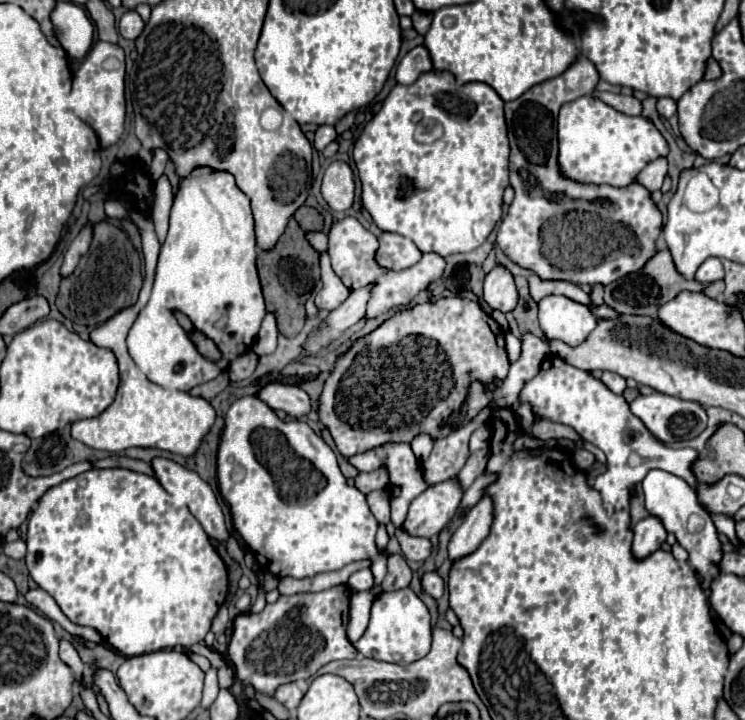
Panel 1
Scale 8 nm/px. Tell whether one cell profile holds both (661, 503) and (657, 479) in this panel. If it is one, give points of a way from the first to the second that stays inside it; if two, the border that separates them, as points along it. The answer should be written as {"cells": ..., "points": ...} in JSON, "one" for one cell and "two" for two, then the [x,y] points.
{"cells":"one","points":[[659,491]]}

